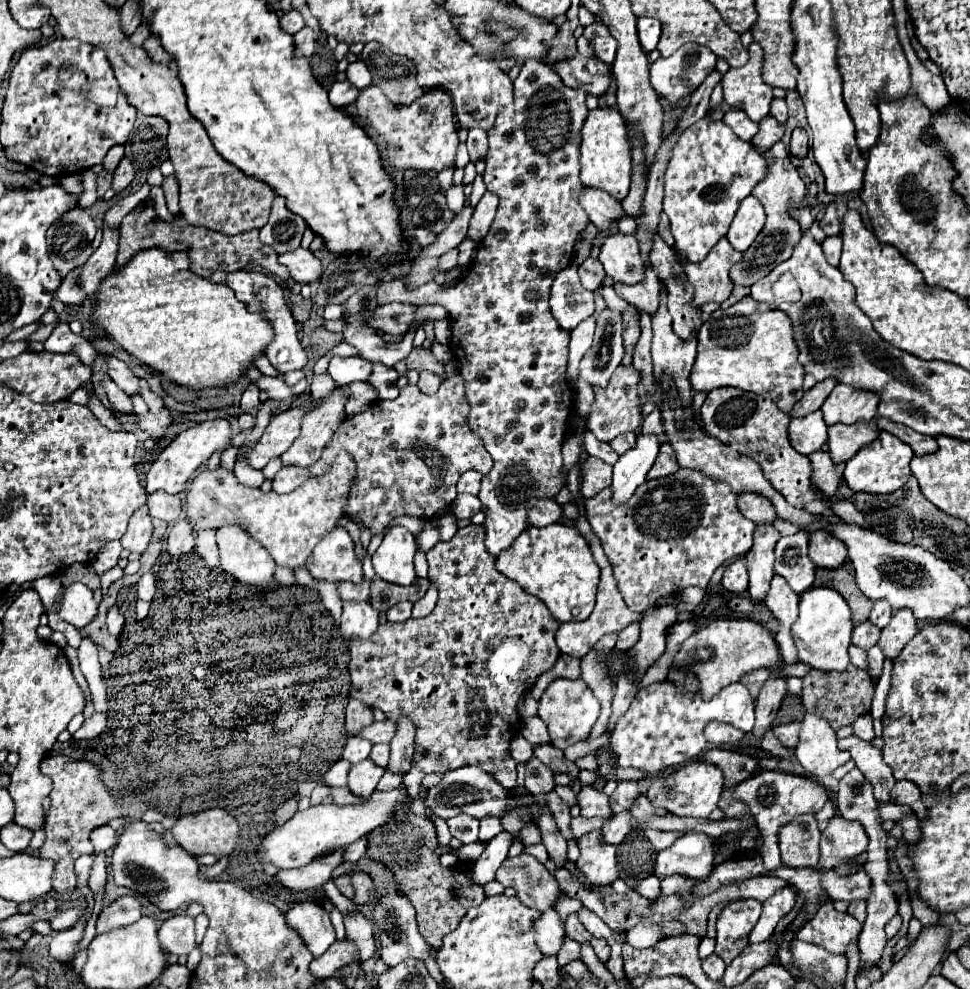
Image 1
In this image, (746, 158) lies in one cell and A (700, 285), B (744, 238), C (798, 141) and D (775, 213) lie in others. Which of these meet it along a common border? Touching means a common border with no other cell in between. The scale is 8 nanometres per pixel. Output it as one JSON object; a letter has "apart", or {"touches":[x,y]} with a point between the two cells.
{"A":{"touches":[704,257]},"B":{"touches":[735,212]},"C":"apart","D":{"touches":[765,171]}}

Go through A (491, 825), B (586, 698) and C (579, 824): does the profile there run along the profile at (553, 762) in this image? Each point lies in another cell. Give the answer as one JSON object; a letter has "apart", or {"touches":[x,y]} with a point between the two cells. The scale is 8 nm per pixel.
{"A":"apart","B":{"touches":[555,746]},"C":"apart"}

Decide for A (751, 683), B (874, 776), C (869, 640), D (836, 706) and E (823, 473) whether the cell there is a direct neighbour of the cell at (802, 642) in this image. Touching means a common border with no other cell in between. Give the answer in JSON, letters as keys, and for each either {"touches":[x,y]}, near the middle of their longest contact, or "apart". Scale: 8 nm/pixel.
{"A":"apart","B":"apart","C":{"touches":[851,634]},"D":{"touches":[831,670]},"E":"apart"}

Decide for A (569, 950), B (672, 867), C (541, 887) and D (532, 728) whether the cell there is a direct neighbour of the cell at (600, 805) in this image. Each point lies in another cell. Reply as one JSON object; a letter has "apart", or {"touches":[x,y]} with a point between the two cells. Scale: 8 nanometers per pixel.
{"A":"apart","B":"apart","C":"apart","D":"apart"}

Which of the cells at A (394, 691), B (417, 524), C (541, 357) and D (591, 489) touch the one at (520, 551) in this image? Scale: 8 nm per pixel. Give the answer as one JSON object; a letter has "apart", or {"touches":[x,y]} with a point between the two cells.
{"A":{"touches":[526,591]},"B":"apart","C":{"touches":[512,543]},"D":"apart"}

